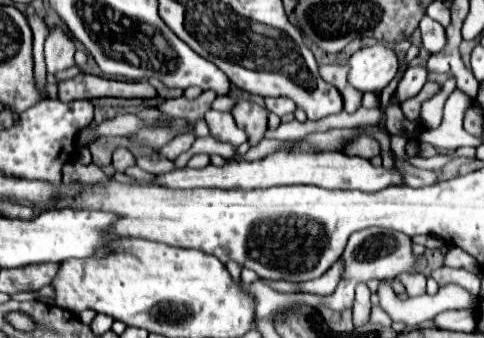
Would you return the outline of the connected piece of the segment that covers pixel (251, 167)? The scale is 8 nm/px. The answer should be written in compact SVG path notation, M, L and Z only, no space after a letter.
M276 152L256 162L236 162L230 160L224 166L212 166L194 170L180 168L168 174L158 176L158 184L168 188L222 188L222 190L252 190L252 188L270 188L270 186L286 186L286 184L312 184L328 190L360 190L360 192L376 192L390 184L402 184L402 176L396 168L376 168L366 158L346 156L342 152Z

